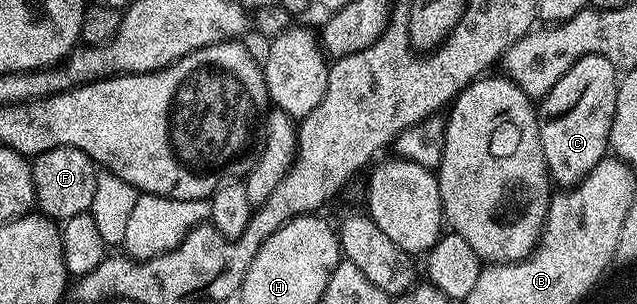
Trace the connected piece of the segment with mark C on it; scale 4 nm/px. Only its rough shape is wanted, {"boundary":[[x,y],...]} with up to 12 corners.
{"boundary":[[584,55],[541,98],[555,186],[607,156],[620,70]]}

